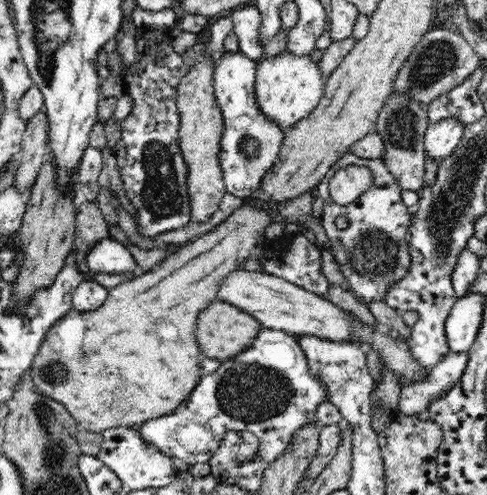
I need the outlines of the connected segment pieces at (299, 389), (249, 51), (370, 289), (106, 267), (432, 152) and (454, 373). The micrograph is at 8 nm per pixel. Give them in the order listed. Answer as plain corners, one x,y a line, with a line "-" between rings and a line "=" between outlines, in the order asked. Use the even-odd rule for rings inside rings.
271,329
260,330
260,332
258,332
258,336
254,338
253,343
250,344
249,347
246,347
244,352
240,352
238,356
234,356
234,358
230,358
230,360
222,361
219,368
215,372
212,372
212,374
201,376
198,379
197,386
194,387
192,392
190,392
187,399
182,402
182,404
179,404
178,408
175,408
174,412
148,420
141,426
137,426
136,428
141,433
142,439
156,446
158,451
164,453
164,455
174,459
180,467
187,467
194,464
200,464
200,462
209,462
212,456
214,456
214,452
218,450
218,445
220,444
220,441
222,441
222,438
226,435
226,432
230,432
230,430
247,431
257,437
257,440
259,441
258,455
260,455
262,460
266,462
266,466
273,463
274,460
276,460
278,456
280,456
291,445
294,434
296,434
300,428
304,428
304,426
308,426
308,424
314,424
314,422
316,422
317,406
321,402
328,401
328,397
322,383
319,380
316,380
315,376
310,375
308,359
306,359
306,355
304,355
304,351
300,348
297,340
298,336
288,335
288,333
283,331
=
248,5
242,9
236,9
232,15
234,34
238,37
240,52
250,60
258,61
265,58
264,47
260,43
260,24
262,15
256,5
=
350,152
342,155
329,169
326,176
317,184
317,196
324,198
322,227
330,239
334,259
346,277
349,290
363,304
386,300
391,283
403,279
411,268
408,232
412,222
412,210
402,202
402,190
383,159
363,159
-
350,164
368,167
372,173
372,186
354,202
340,206
329,193
329,180
333,173
-
338,216
346,216
349,225
345,229
334,226
=
111,236
99,240
86,252
84,260
87,261
90,271
121,273
122,271
138,273
138,266
132,253
=
446,118
429,123
425,132
425,154
428,158
442,162
450,158
464,132
463,124
457,118
=
468,352
450,353
442,362
430,369
423,381
401,387
395,413
401,416
417,416
427,410
440,394
454,386
468,366

